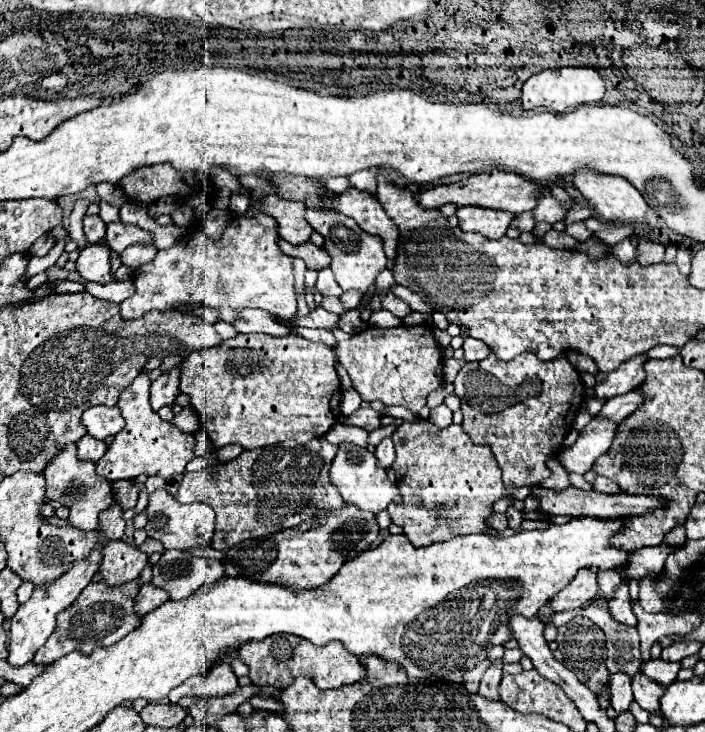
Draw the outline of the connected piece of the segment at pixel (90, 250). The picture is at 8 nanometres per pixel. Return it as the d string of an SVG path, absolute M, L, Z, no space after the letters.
M88 245L80 251L80 257L76 261L78 273L82 275L84 281L94 281L94 283L110 283L110 249L104 245Z

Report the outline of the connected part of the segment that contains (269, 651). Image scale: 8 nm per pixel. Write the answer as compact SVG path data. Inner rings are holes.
M272 635L264 641L242 645L238 657L250 667L250 679L254 685L272 685L278 689L284 689L284 685L292 683L300 675L314 681L314 685L320 689L336 689L342 685L358 683L366 677L366 669L362 667L360 659L346 651L344 645L338 641L316 647L310 641L302 641L294 635Z

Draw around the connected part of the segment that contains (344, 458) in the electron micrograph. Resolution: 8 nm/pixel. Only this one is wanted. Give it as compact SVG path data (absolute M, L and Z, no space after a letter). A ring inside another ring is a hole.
M342 443L338 455L334 457L334 463L330 469L330 479L340 489L346 503L356 505L358 509L364 509L364 511L372 511L374 515L384 511L390 503L402 503L402 495L398 491L398 485L388 479L386 469L382 469L378 465L374 453L368 451L366 447Z

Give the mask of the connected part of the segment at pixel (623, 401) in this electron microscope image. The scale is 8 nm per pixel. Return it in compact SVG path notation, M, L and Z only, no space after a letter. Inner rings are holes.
M636 389L624 393L624 395L612 397L612 399L608 399L606 405L602 407L600 417L608 417L610 421L620 423L624 417L628 417L630 413L634 413L636 409L640 409L640 407L642 407L642 401L644 401L644 395L638 393Z

